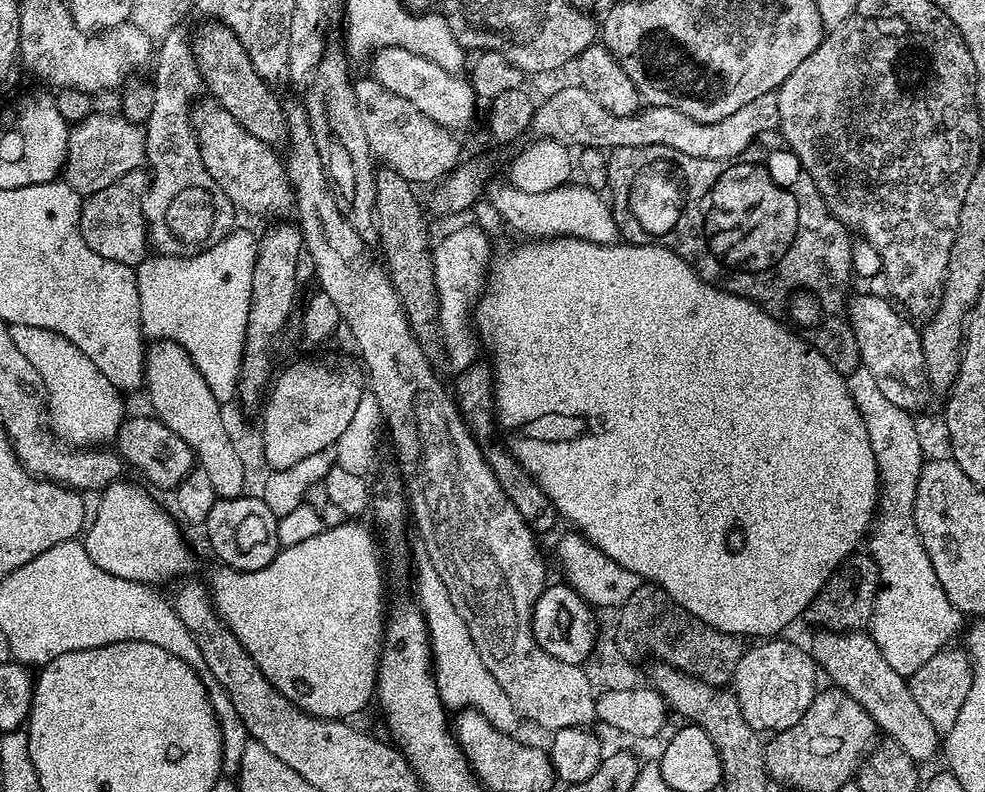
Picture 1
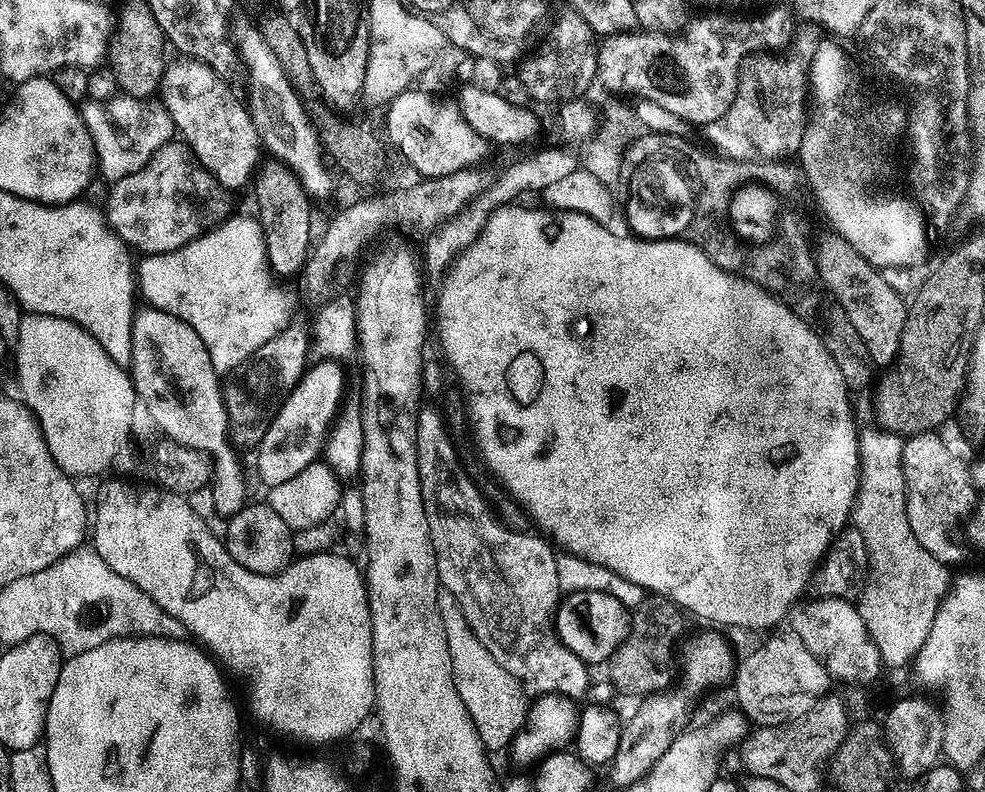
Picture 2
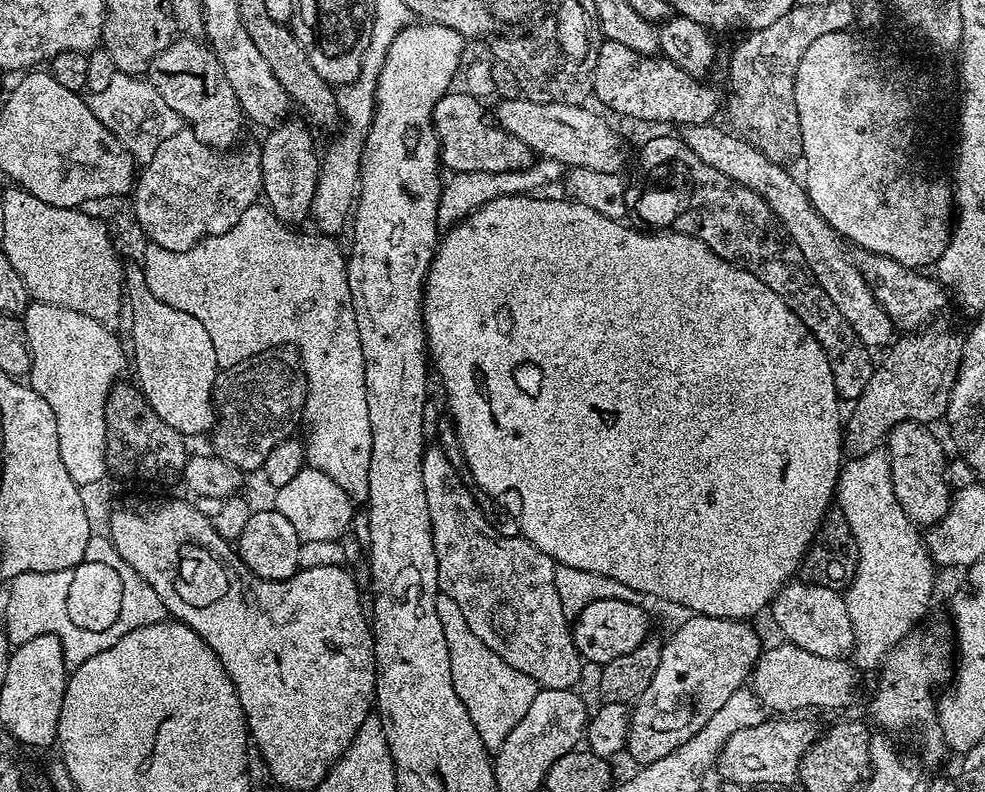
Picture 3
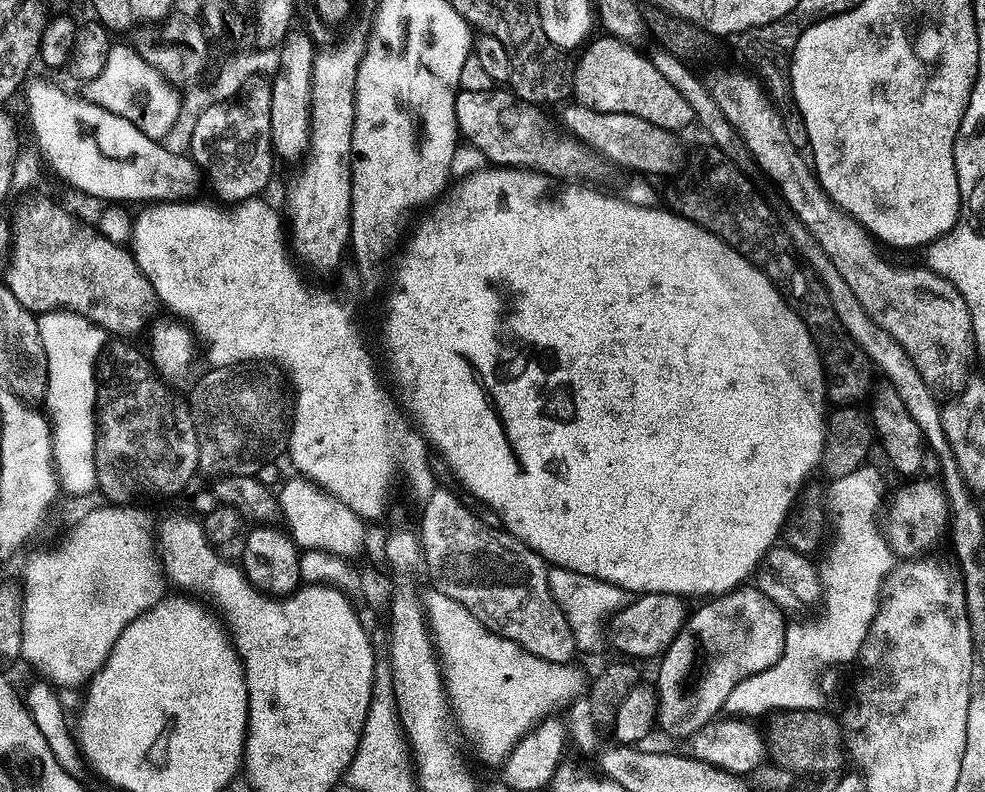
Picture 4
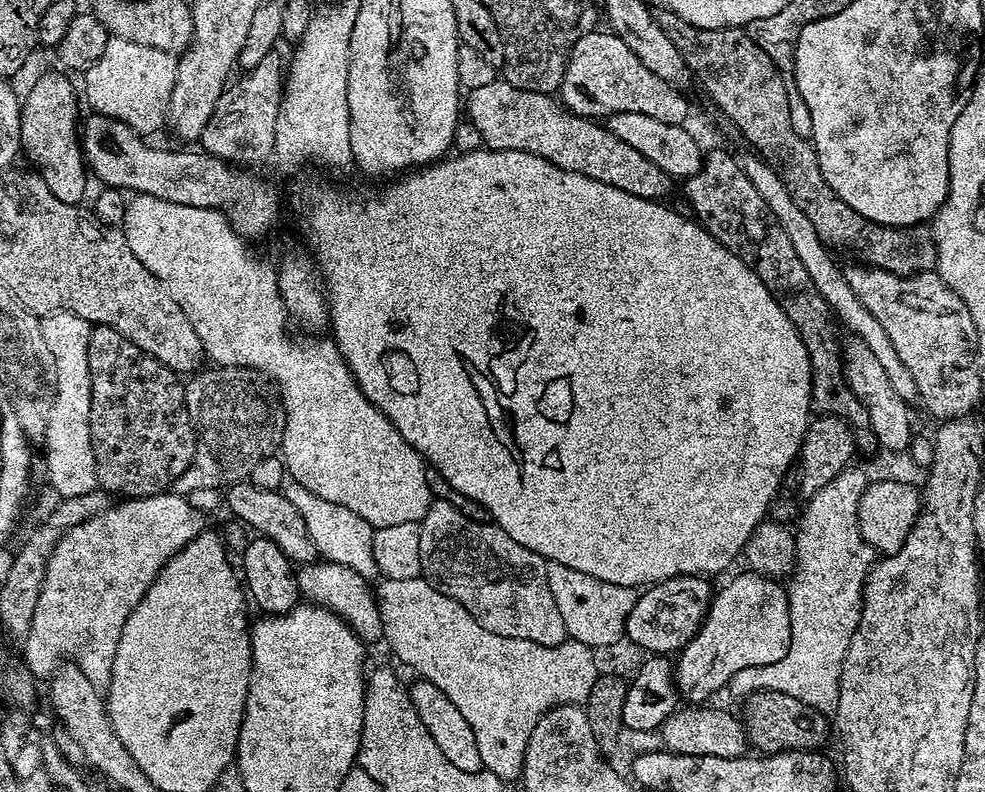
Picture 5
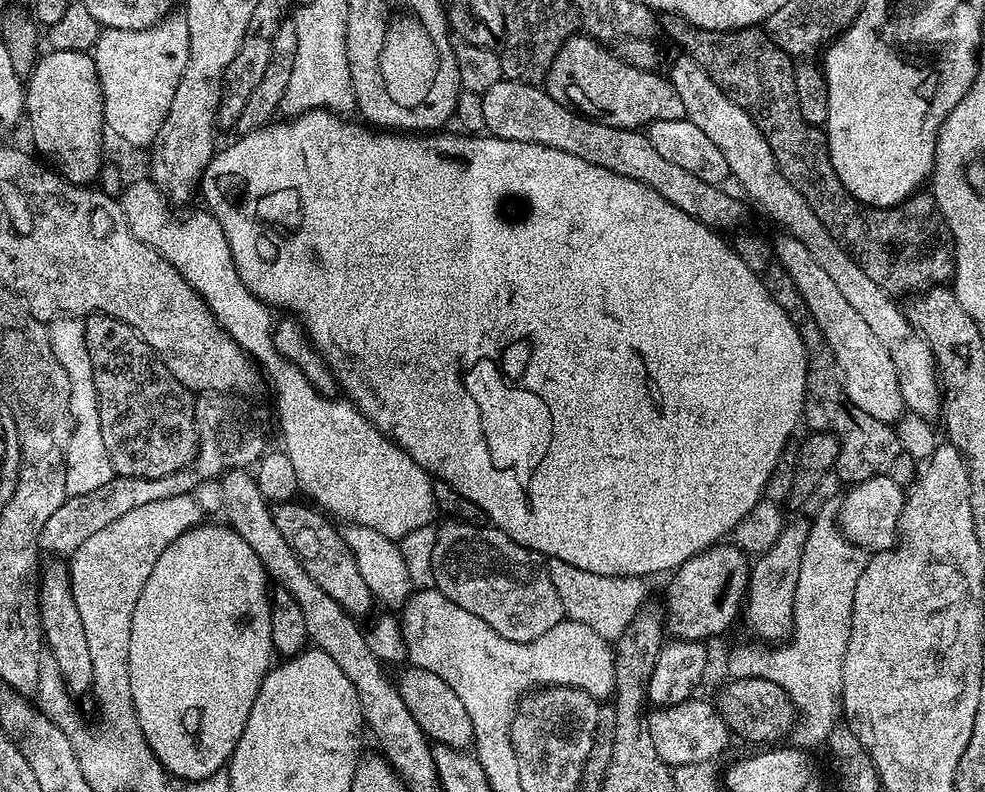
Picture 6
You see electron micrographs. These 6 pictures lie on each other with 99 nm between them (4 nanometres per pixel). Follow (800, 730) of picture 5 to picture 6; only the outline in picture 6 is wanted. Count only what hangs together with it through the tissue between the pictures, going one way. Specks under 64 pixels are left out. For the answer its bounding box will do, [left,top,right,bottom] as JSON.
[714,678,798,746]

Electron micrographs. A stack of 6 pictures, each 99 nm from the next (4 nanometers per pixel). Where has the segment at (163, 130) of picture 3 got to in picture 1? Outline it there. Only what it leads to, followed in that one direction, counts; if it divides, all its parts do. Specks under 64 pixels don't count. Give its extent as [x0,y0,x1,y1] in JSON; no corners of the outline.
[63,112,147,198]

